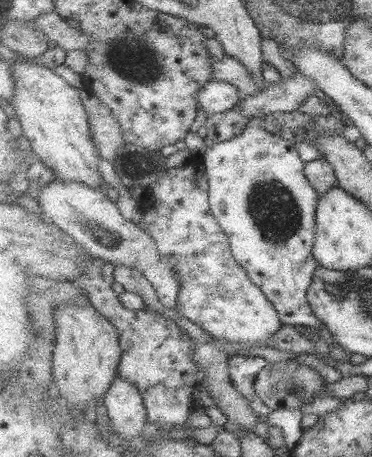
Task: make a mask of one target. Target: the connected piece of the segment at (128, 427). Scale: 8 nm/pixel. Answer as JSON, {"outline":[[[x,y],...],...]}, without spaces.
{"outline":[[[116,377],[108,392],[104,396],[105,407],[107,408],[107,414],[110,418],[112,425],[114,425],[120,436],[124,436],[126,440],[134,440],[138,438],[140,434],[144,433],[147,422],[147,408],[143,399],[143,393],[132,381],[125,379],[124,377]]]}

